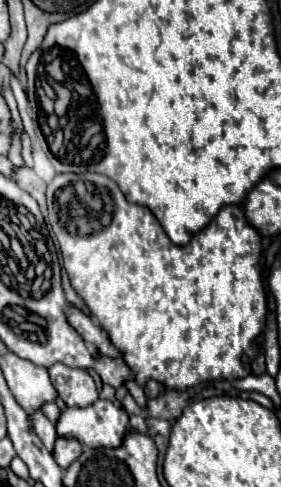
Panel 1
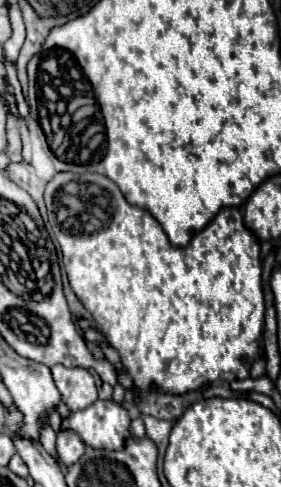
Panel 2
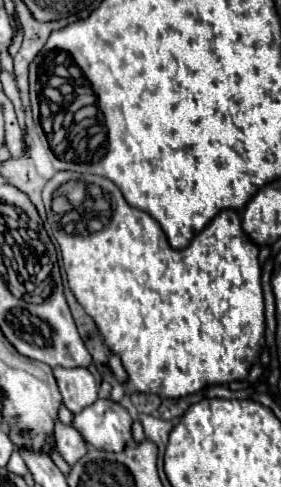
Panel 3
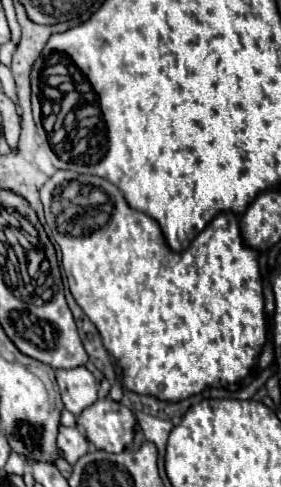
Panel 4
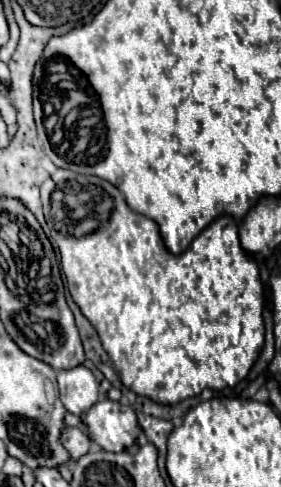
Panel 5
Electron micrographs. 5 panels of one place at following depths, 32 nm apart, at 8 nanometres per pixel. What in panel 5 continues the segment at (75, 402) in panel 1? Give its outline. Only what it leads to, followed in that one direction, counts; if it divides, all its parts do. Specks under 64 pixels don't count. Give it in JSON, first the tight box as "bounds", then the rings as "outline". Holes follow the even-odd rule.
{"bounds":[58,366,98,414],"outline":[[[86,366],[58,372],[60,400],[72,414],[84,414],[98,400],[98,382]]]}

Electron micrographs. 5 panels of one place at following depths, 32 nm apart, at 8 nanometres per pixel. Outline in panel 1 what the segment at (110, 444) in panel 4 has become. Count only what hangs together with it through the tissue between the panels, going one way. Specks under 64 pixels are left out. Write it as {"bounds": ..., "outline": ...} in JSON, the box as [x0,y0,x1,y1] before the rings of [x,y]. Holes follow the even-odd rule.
{"bounds":[56,400,128,448],"outline":[[[96,400],[86,408],[66,408],[56,432],[64,438],[78,438],[88,448],[118,448],[128,434],[128,412],[110,400]]]}

